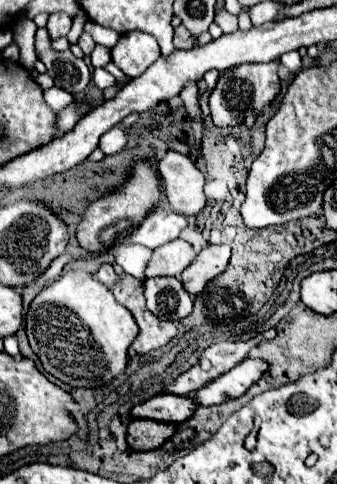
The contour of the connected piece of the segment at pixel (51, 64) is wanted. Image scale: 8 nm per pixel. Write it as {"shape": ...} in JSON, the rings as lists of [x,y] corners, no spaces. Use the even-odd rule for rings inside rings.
{"shape":[[[46,28],[36,32],[36,56],[44,62],[48,74],[54,78],[54,86],[80,96],[90,84],[90,70],[82,58],[70,52],[56,52],[52,48],[52,38]]]}

